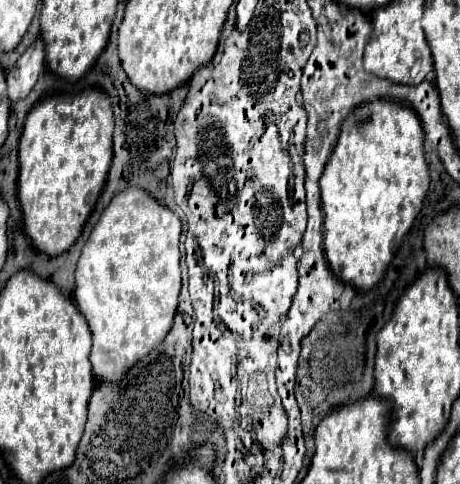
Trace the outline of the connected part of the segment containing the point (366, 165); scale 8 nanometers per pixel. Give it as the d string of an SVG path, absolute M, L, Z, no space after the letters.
M371 101L371 103L365 103L365 105L359 105L345 121L343 121L343 127L341 127L341 133L339 133L339 139L337 139L337 145L333 149L333 155L329 159L329 163L325 165L325 171L321 175L321 207L323 207L323 213L325 213L325 219L323 219L323 227L325 227L325 257L331 265L331 271L337 279L341 279L343 283L351 283L355 289L359 291L369 291L373 289L385 275L389 263L393 261L395 257L395 251L401 247L405 235L409 233L415 217L419 215L421 207L423 207L423 199L425 199L425 193L427 193L427 187L429 187L429 169L427 169L427 161L425 161L425 153L423 153L423 127L421 127L421 121L419 117L415 115L415 111L409 107L409 105L403 105L403 103L397 103L397 101Z

